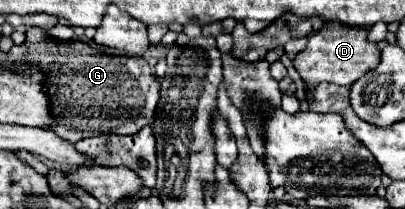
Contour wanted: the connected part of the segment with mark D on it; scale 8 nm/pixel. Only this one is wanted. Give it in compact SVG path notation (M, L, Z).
M327 20L323 28L307 38L307 48L299 52L293 60L301 78L315 86L319 82L333 82L341 86L351 86L365 72L373 70L381 60L381 50L377 42L369 40L369 30L359 26L345 26L339 20Z

